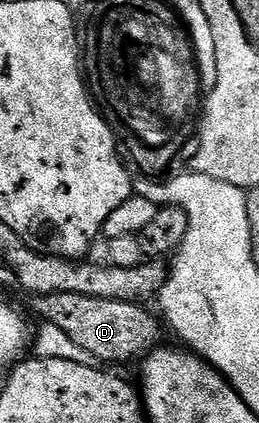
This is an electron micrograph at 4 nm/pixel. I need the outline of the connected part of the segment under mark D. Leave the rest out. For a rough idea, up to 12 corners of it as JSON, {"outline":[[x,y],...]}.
{"outline":[[40,294],[36,314],[101,364],[143,359],[161,319],[139,302]]}

